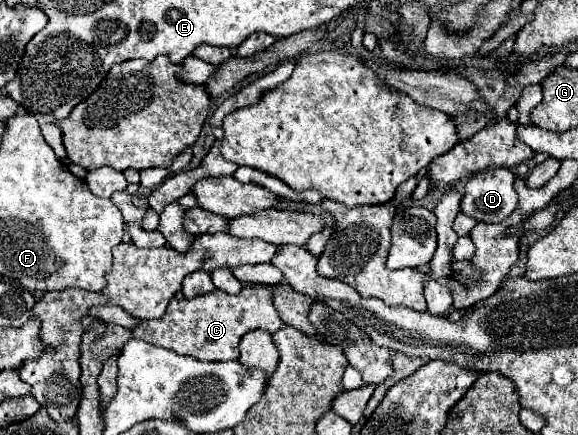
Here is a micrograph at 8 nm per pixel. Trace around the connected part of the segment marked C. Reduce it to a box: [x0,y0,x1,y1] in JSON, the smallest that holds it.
[132,285,284,361]

